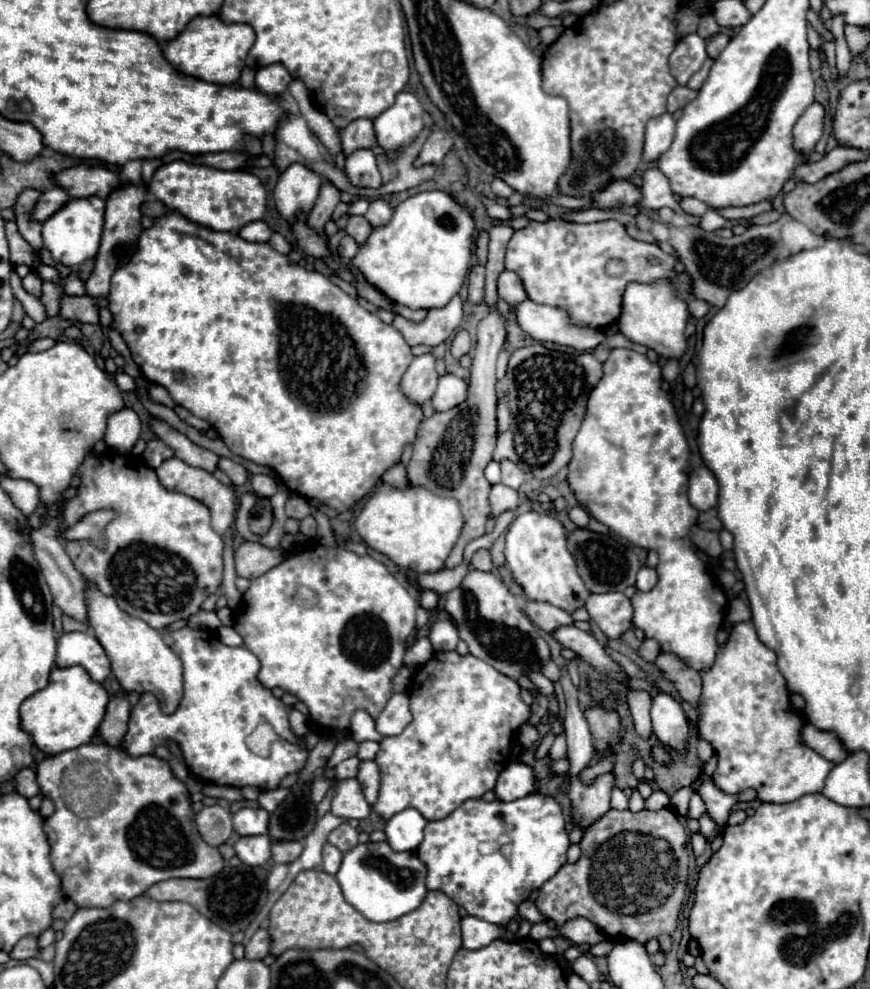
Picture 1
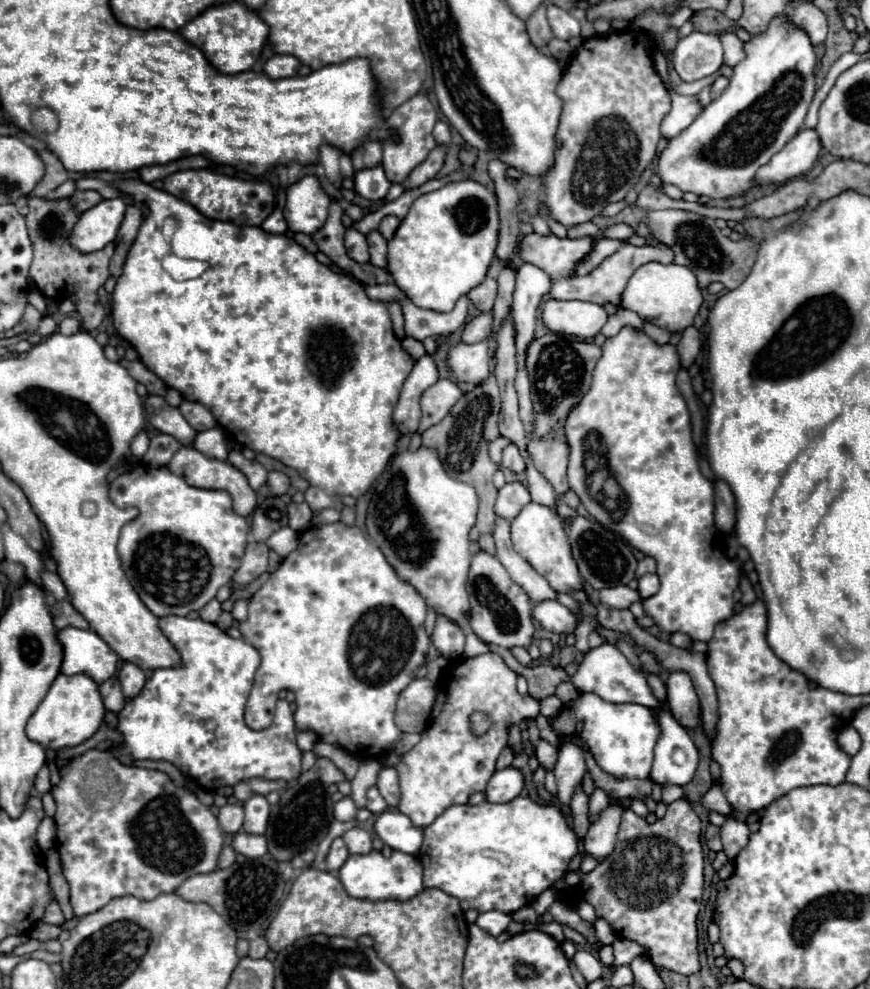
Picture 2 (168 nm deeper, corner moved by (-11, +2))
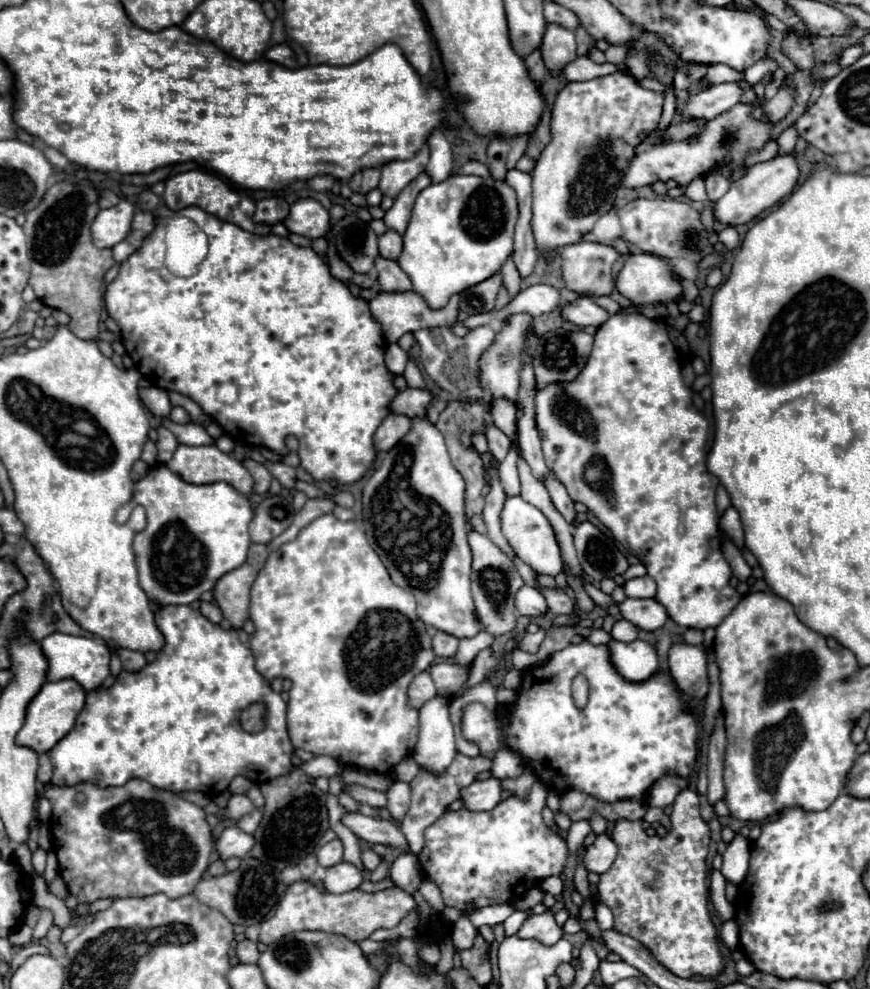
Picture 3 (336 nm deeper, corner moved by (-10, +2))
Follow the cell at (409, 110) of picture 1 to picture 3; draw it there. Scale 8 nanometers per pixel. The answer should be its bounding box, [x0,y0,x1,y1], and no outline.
[379,145,429,199]

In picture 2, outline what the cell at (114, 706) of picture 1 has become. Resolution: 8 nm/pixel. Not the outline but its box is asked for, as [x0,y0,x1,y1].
[118,663,146,699]

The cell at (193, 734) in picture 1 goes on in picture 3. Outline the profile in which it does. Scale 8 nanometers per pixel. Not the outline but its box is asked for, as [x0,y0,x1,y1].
[49,605,293,797]

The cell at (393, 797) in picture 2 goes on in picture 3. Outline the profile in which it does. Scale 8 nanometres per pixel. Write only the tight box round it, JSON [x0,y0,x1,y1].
[387,781,411,823]

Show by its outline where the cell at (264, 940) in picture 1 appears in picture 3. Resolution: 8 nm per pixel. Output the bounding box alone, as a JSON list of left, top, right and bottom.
[235,939,259,963]

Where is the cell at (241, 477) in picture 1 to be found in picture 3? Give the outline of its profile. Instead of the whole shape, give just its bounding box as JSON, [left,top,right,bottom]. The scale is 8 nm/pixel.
[243,459,273,495]

